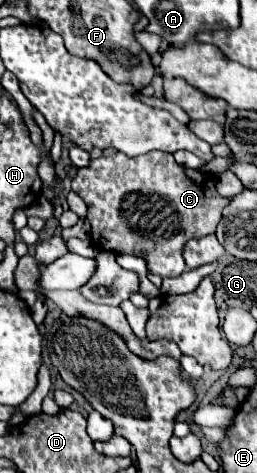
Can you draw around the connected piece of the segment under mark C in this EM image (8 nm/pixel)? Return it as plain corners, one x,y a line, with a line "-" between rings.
149,151
147,155
141,155
141,157
125,157
123,153
103,153
103,157
99,159
93,159
89,167
85,169
79,169
77,171
77,177
73,179
73,191
87,203
89,211
87,211
87,219
91,223
91,241
97,249
101,251
113,251
113,253
125,253
125,255
133,255
133,249
145,249
145,253
149,253
149,269
151,273
159,275
159,277
177,277
185,271
185,261
183,261
183,245
193,239
193,237
205,237
209,233
215,233
215,227
217,223
221,221
221,211
223,207
227,207
231,203
233,197
223,197
217,193
215,189
215,177
213,175
207,175
203,171
193,171
193,169
187,169
187,167
181,167
173,155
169,153
161,153
161,151

